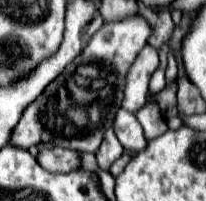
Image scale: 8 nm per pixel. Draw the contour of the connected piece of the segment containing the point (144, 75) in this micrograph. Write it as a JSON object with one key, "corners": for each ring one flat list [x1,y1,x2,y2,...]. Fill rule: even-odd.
{"corners":[[145,45,133,65,127,71,125,77,125,97,123,97,123,109,137,113,145,103,147,103,147,87,153,71,159,65,157,51,151,45]]}

